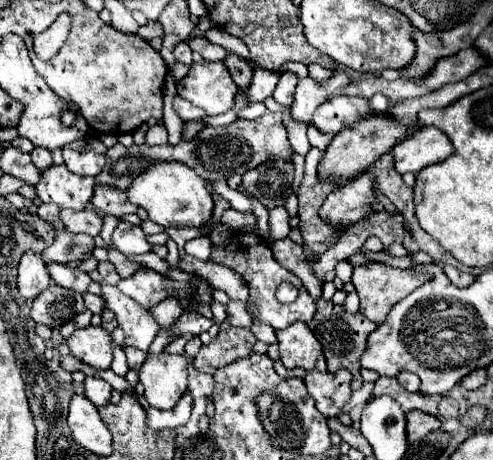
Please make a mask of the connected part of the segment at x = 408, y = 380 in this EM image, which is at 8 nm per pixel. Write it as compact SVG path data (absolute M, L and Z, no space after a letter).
M401 371L401 373L397 375L397 381L399 381L407 391L417 391L417 389L419 389L419 379L417 379L413 373L409 373L409 371Z

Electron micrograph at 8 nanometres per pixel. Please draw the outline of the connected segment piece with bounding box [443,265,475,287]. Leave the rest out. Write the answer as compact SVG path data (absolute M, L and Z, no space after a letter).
M445 265L445 267L443 267L443 271L445 271L445 275L449 277L449 281L451 281L453 285L457 285L457 287L469 287L469 285L475 281L475 277L473 277L473 275L463 273L463 271L459 271L459 269L451 267L451 265Z

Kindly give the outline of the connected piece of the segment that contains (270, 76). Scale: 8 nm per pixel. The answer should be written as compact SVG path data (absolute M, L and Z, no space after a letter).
M251 65L253 67L253 81L247 89L249 93L249 101L265 101L267 97L273 95L275 91L275 85L279 81L279 73L273 73L273 71L265 71L257 65Z

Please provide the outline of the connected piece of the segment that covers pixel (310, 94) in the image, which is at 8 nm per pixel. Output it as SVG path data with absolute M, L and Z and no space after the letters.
M337 71L329 81L321 81L321 83L317 83L311 77L301 79L297 83L295 101L291 105L293 121L301 121L301 123L309 125L309 117L313 117L317 105L321 105L327 97L335 95L341 87L345 87L349 83L351 83L351 79L341 71Z

